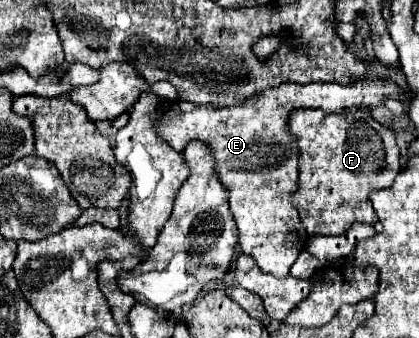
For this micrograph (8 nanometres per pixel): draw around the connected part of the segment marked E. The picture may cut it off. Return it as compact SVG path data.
M374 79L352 85L280 83L230 107L177 100L154 125L154 133L176 151L184 151L190 141L200 141L212 151L216 163L214 169L228 193L230 211L238 225L238 245L244 253L256 259L262 271L286 277L292 263L306 247L306 229L290 203L290 193L298 187L298 147L286 129L290 111L296 107L320 107L326 113L348 113L356 107L372 109L386 97L402 97L392 81Z

